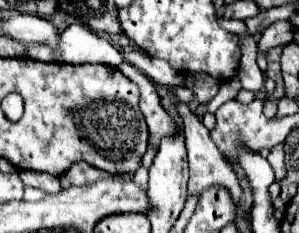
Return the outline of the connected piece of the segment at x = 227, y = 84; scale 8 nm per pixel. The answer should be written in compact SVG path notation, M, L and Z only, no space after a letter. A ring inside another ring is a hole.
M229 79L229 81L223 81L223 83L221 83L219 93L217 93L217 95L215 95L209 103L207 103L207 111L209 111L209 113L215 113L215 111L217 111L223 103L235 99L239 89L241 89L239 79Z

